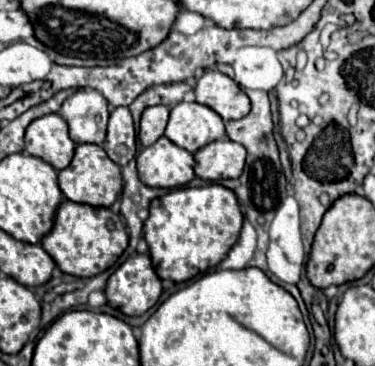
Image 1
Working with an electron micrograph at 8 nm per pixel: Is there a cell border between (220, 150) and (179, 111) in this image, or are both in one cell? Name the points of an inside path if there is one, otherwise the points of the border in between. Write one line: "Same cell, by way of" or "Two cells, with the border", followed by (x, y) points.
Two cells, with the border (194, 155), (200, 148), (204, 148), (204, 146), (216, 142), (216, 140), (227, 139)

